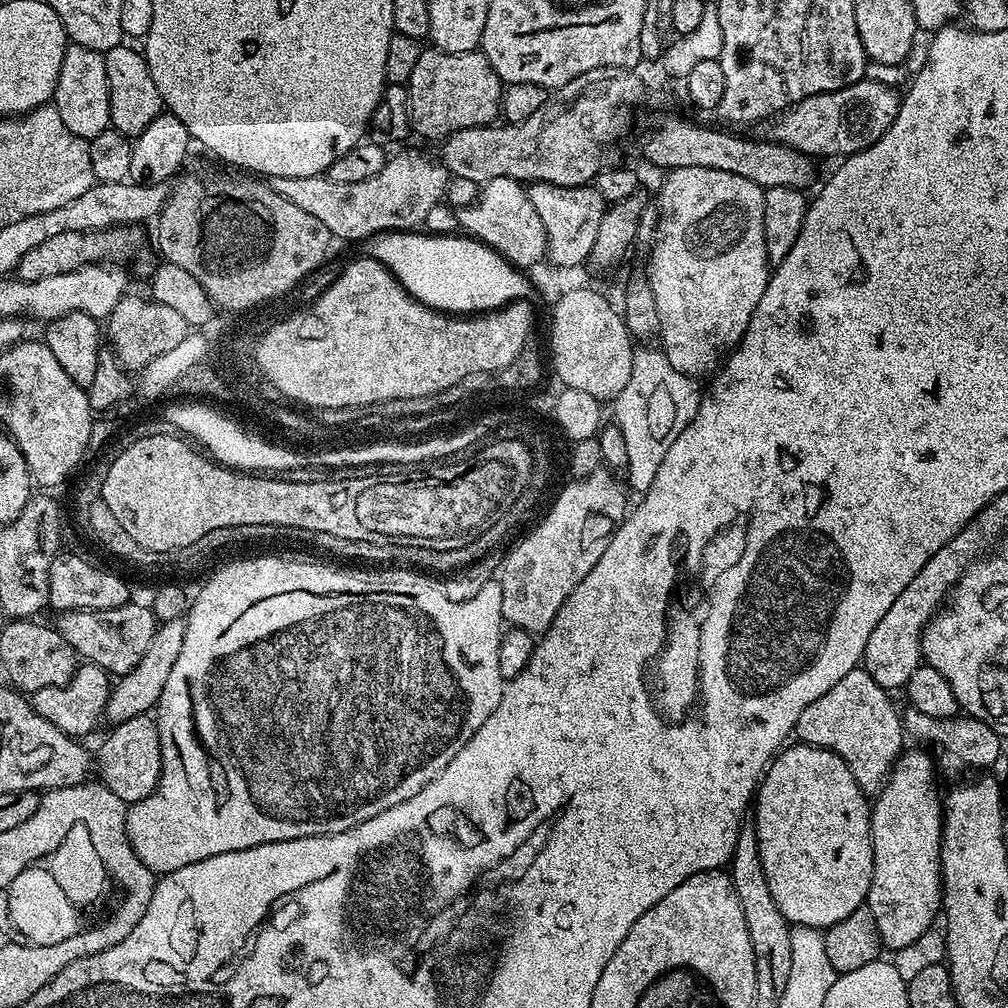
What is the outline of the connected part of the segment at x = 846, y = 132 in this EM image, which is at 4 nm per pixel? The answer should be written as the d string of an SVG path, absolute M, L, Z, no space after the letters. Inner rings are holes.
M865 78L833 92L814 94L802 102L793 104L779 116L763 125L763 139L787 144L789 148L807 156L836 156L843 158L866 150L890 130L900 109L901 97L888 84Z

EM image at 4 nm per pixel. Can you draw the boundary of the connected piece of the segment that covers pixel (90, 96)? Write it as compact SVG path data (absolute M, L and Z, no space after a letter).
M69 43L64 50L54 103L58 114L62 114L62 122L66 130L70 130L70 134L78 134L78 138L90 141L106 131L112 119L103 52L95 52L86 46Z

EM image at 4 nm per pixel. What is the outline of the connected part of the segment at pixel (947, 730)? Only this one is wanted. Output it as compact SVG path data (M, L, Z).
M911 706L905 709L901 713L905 735L930 748L931 755L941 773L946 772L950 776L956 776L966 770L980 772L991 769L988 767L997 762L1002 752L1002 738L980 719L974 719L973 716L967 714L957 714L950 718L933 718Z

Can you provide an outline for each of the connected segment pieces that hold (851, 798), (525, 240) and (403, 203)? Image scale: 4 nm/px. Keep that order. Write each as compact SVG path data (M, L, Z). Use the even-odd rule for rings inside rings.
M799 742L789 743L780 749L772 757L771 764L764 772L759 788L756 789L754 797L754 812L756 808L756 837L758 838L758 854L762 858L762 870L766 874L766 886L770 886L770 895L774 897L774 902L778 905L778 910L782 910L784 917L788 919L789 925L810 926L826 930L842 918L847 918L849 914L854 914L854 910L865 907L872 881L872 871L874 870L874 854L872 853L872 810L869 797L860 789L858 782L854 782L854 774L850 774L850 766L825 748L819 748L813 744L802 744Z
M509 176L486 181L480 197L470 206L459 209L458 215L460 228L471 239L487 244L517 269L528 270L531 264L545 259L548 250L546 226L542 226L542 218L538 218L538 210L534 210L527 187L521 181Z
M400 152L385 161L382 170L363 182L334 182L327 175L303 178L271 179L272 189L288 198L326 226L340 241L362 242L371 236L390 231L411 231L421 227L431 207L447 195L450 173L437 159Z

